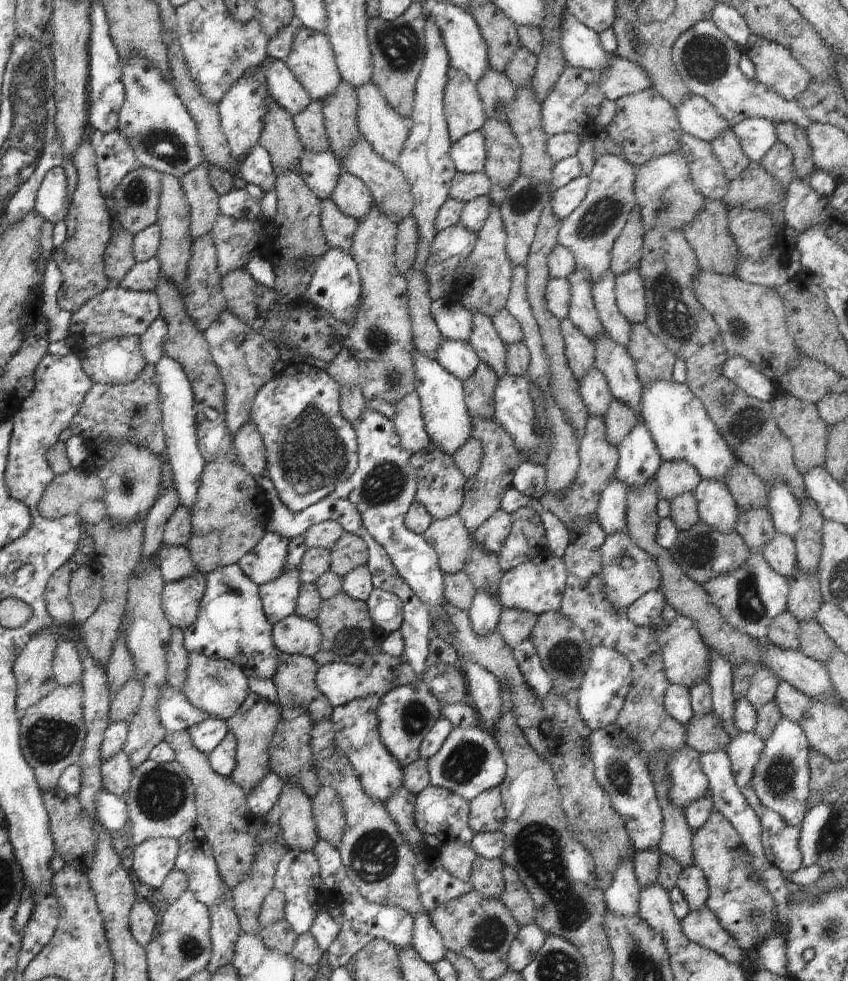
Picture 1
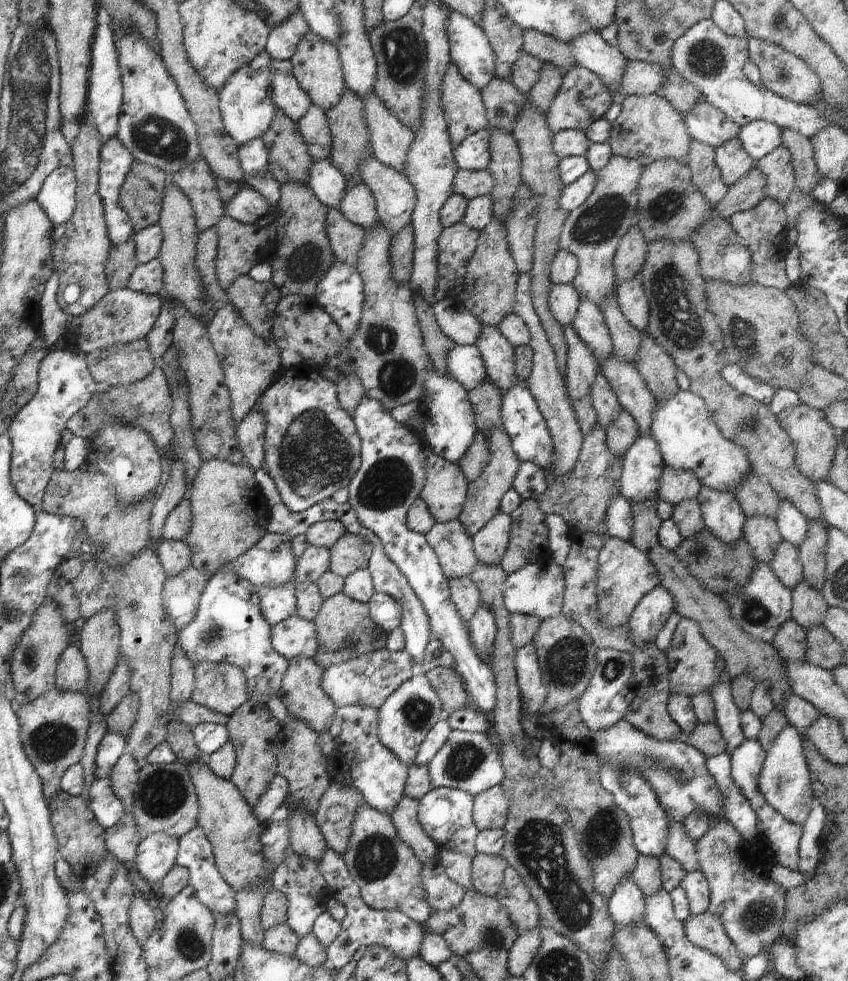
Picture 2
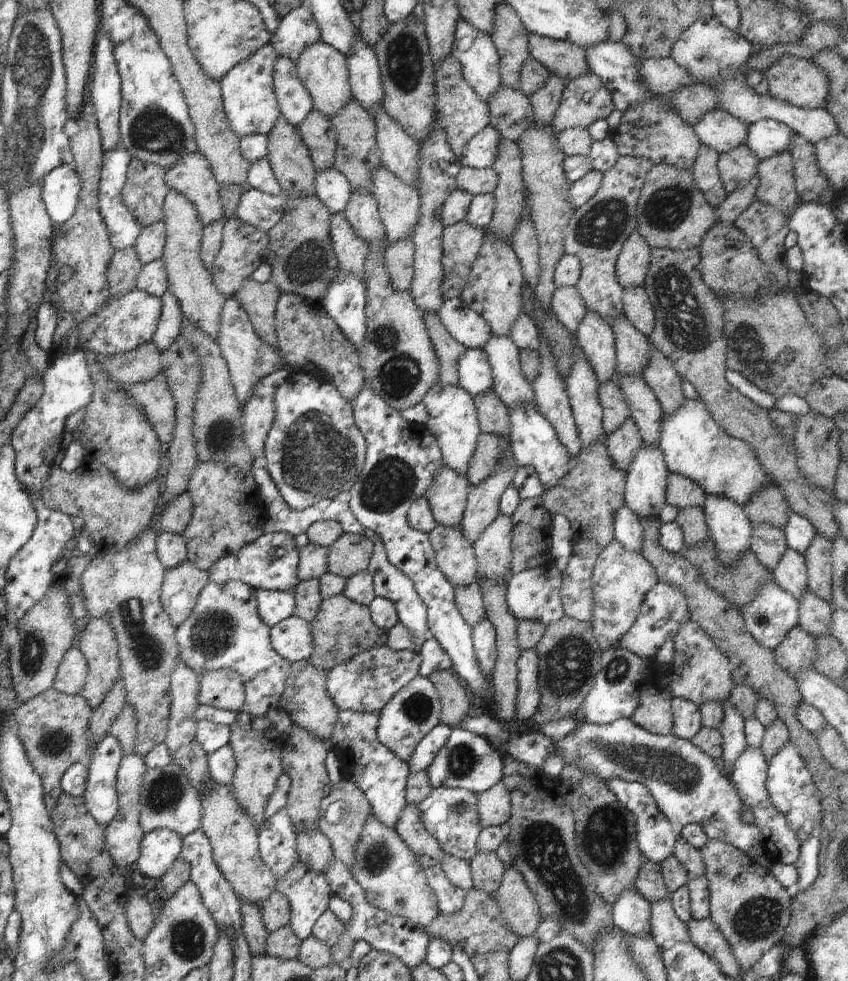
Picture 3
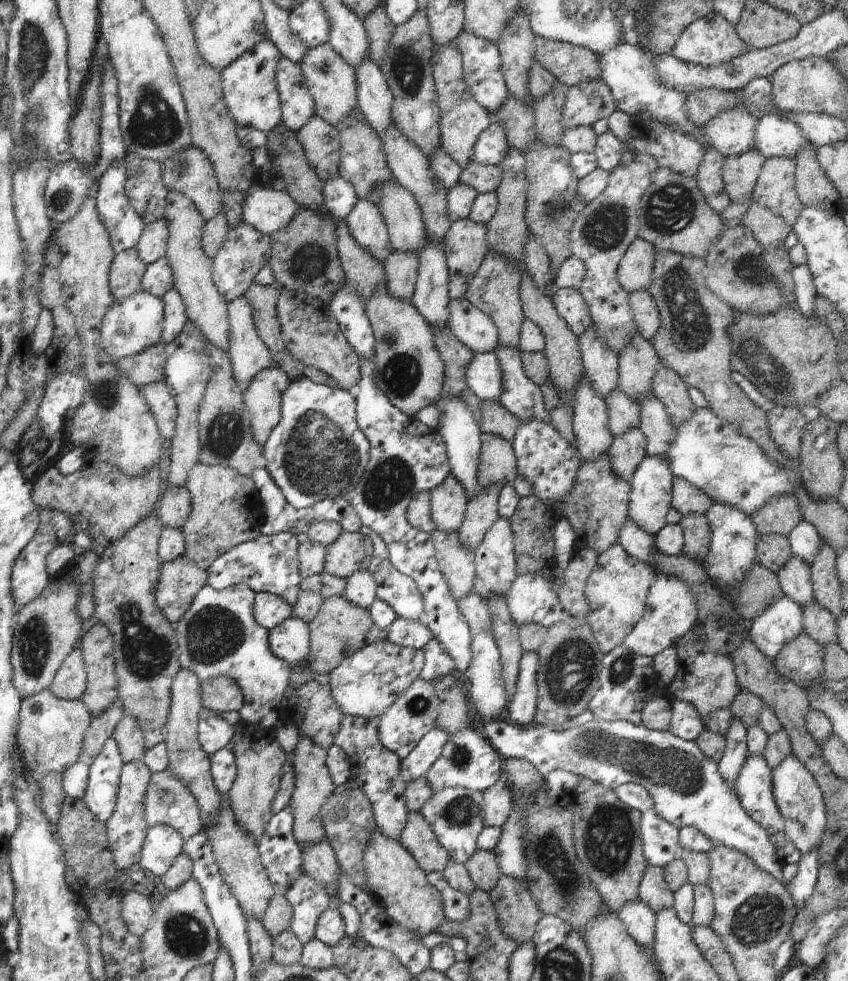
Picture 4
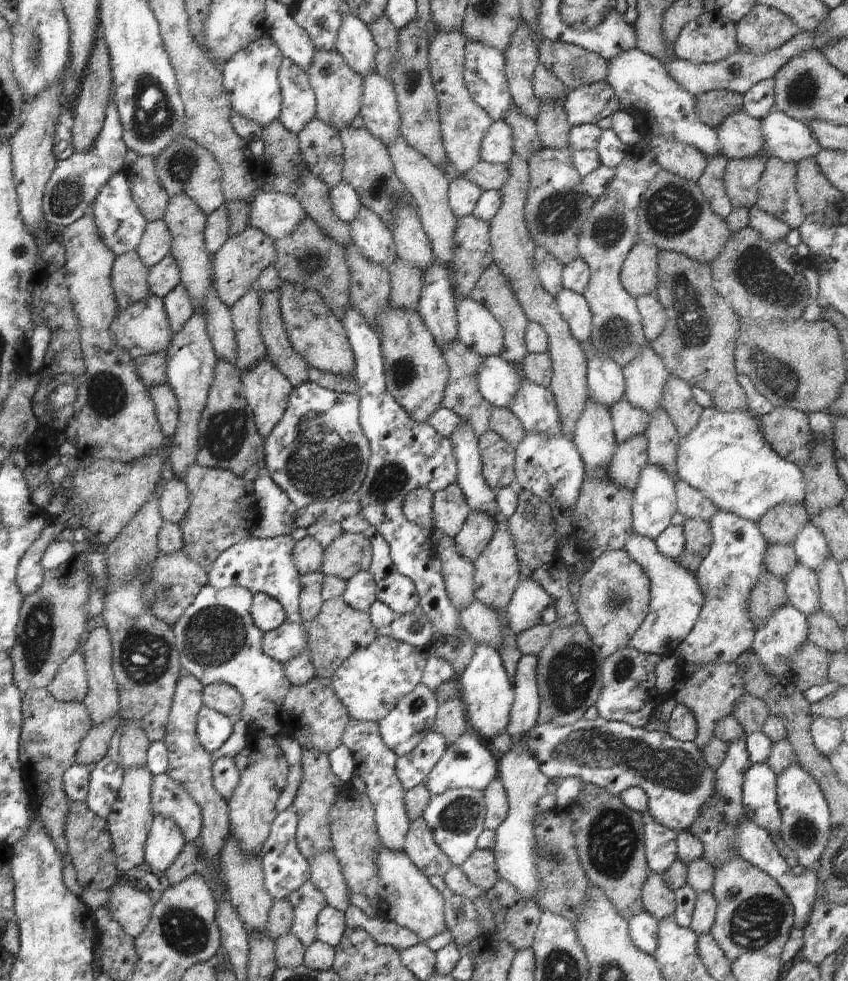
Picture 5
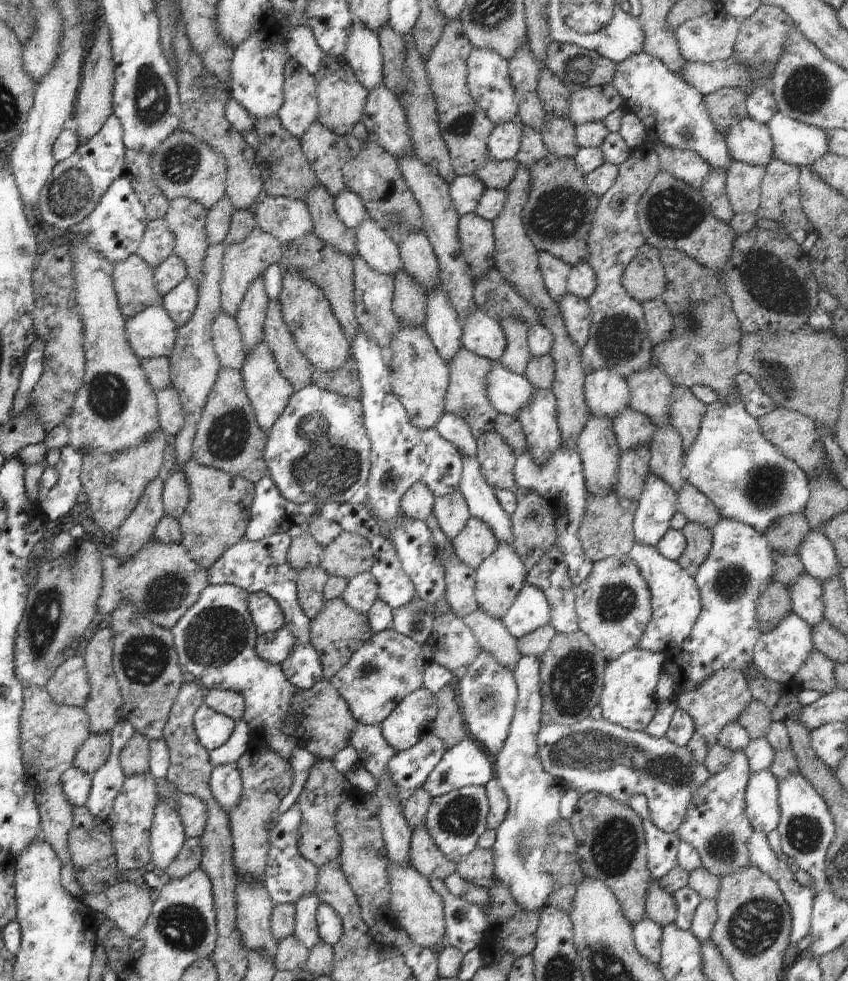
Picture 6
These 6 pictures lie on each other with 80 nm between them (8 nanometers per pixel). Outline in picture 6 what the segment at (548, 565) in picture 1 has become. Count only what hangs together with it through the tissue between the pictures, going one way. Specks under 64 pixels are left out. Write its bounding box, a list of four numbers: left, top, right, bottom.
[501,584,551,639]

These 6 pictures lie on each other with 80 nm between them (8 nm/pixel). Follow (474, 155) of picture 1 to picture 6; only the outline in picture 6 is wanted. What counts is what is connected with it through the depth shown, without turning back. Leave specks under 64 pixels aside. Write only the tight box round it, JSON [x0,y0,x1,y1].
[487,119,521,160]

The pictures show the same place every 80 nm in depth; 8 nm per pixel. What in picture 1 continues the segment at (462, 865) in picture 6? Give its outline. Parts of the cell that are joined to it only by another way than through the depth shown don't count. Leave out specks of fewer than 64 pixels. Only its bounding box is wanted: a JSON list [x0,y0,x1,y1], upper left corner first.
[470,855,505,899]

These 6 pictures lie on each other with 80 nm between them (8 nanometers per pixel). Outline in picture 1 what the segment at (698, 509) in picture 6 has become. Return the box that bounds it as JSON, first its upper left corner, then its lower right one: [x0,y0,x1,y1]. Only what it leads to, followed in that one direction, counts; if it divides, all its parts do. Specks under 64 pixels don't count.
[655,461,701,501]

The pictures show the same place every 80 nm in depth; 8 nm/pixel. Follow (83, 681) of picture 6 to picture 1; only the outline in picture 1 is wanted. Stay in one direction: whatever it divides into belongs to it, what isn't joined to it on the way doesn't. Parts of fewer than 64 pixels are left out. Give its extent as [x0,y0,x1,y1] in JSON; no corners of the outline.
[53,641,84,686]

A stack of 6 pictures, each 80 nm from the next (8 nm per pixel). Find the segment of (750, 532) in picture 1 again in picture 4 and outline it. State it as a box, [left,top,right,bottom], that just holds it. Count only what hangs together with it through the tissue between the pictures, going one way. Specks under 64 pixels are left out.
[757,535,792,574]

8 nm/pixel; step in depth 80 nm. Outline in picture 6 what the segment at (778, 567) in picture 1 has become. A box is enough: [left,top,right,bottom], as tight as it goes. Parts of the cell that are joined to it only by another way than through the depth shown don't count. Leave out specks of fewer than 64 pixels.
[788,572,825,628]

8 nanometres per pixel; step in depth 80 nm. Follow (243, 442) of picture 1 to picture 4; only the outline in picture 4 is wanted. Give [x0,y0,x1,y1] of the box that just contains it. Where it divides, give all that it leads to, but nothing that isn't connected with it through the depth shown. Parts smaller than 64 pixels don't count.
[243,366,291,447]

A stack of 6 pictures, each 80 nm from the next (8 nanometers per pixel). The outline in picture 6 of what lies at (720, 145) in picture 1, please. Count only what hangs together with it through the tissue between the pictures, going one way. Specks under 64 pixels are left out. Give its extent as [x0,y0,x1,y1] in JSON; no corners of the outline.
[726,161,765,214]

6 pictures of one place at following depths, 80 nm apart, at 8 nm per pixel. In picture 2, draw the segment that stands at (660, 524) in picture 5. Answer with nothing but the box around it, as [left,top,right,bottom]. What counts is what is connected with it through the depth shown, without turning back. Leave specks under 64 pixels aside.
[621,435,665,503]

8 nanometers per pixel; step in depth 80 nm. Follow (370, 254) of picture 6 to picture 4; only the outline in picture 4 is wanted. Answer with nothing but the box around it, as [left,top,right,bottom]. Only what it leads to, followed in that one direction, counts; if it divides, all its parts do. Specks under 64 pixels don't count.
[345,199,393,264]

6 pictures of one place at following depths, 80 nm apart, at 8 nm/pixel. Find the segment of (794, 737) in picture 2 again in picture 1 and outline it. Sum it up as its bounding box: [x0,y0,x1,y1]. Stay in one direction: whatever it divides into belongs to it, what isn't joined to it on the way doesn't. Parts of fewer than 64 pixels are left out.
[752,717,811,826]

